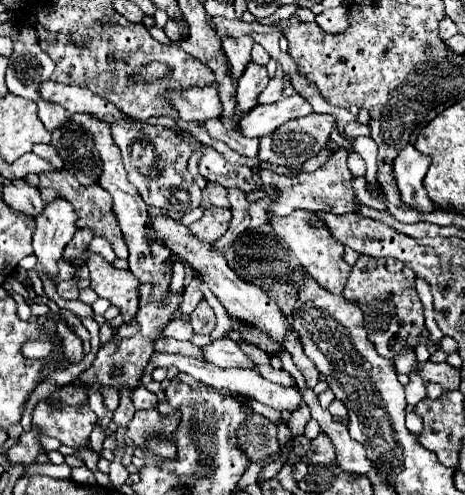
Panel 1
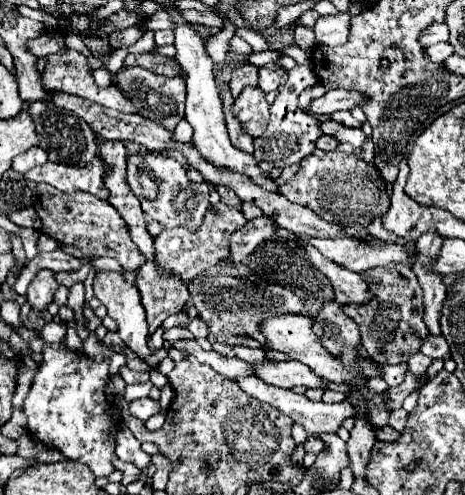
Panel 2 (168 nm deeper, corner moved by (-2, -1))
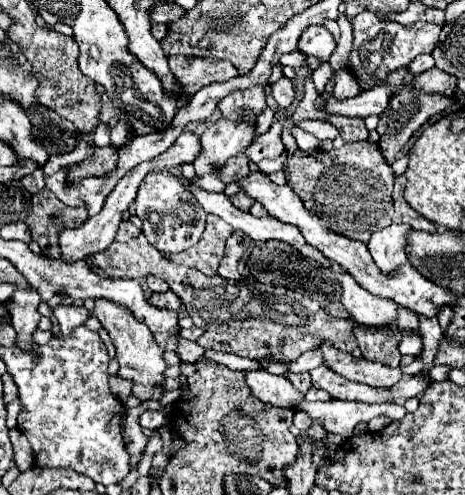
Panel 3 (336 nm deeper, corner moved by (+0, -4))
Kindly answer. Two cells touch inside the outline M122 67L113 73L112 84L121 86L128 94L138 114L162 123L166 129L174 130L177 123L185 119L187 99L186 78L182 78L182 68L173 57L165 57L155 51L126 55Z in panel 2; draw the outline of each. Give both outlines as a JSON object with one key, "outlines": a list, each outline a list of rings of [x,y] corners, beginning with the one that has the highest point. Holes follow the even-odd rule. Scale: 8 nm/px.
{"outlines":[[[[155,51],[126,55],[122,68],[143,68],[155,75],[173,78],[180,77],[182,68],[173,57],[165,57]]],[[[117,67],[113,73],[112,84],[121,86],[121,89],[128,94],[130,101],[137,106],[139,115],[162,123],[166,129],[174,130],[177,123],[185,119],[187,84],[186,78],[182,76],[168,78],[150,73],[143,68]]]]}

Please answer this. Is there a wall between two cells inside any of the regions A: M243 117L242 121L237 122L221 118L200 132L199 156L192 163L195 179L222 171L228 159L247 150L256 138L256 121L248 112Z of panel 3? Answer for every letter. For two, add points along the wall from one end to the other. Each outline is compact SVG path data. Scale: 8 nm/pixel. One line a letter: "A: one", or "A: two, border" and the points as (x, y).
A: one

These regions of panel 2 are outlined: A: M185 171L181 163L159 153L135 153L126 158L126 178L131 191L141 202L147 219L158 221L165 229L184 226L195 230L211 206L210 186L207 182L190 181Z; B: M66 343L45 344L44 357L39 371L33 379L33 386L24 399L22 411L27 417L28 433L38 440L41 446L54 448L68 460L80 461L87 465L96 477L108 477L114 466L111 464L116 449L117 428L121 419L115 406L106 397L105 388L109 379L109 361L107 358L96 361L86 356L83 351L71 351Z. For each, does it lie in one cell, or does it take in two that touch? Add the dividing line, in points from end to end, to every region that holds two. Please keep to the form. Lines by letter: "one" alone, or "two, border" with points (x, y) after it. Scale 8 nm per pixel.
A: one
B: one

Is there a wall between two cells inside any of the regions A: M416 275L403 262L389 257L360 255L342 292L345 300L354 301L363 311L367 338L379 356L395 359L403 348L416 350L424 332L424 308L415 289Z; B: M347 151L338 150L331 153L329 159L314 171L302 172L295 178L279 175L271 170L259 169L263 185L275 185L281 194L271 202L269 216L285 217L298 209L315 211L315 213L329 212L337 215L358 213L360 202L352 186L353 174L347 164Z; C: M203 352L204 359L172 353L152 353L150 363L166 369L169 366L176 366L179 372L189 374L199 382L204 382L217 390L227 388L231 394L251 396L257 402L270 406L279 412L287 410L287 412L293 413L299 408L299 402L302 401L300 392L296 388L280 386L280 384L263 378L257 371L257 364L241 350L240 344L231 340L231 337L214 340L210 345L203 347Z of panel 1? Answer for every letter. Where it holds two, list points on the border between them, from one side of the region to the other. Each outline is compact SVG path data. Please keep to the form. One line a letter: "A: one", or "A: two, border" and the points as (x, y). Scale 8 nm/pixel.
A: one
B: one
C: two, border (204, 360), (221, 367), (256, 369)

